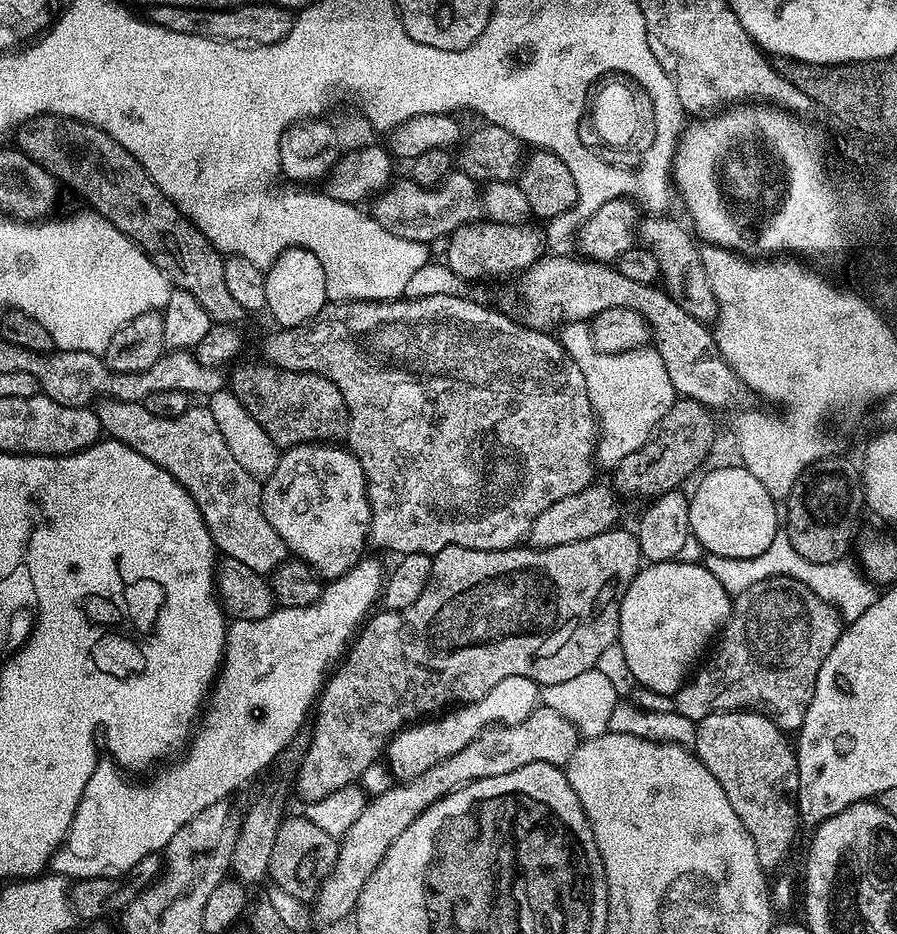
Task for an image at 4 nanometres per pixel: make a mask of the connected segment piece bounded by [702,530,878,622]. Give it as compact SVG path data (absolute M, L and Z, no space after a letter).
M778 530L774 536L774 542L762 554L755 555L752 559L724 558L721 555L707 553L702 563L731 596L740 595L750 586L754 586L755 582L764 581L768 577L792 577L813 589L848 622L866 614L866 610L875 602L878 595L877 589L865 579L855 563L848 564L849 561L846 560L834 563L812 563L794 549L786 530Z

